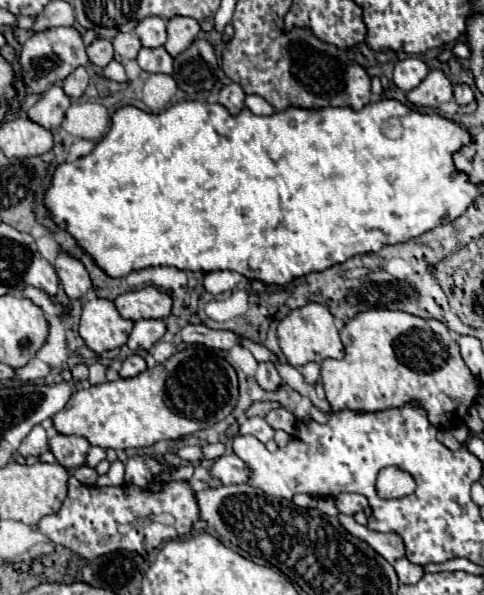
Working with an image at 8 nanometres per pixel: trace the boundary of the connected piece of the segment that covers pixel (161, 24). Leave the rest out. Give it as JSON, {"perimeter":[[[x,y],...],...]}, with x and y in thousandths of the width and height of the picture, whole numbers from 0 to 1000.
{"perimeter":[[[306,27],[281,44],[281,57],[289,61],[289,71],[302,81],[339,77],[343,74],[343,34],[331,34],[326,27]]]}

